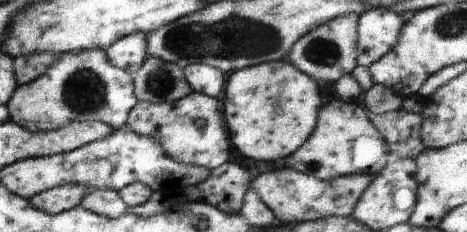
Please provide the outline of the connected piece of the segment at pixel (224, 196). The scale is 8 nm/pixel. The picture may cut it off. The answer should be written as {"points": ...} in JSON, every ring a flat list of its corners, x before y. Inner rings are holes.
{"points":[[224,162,210,171,204,182,196,185,202,196,202,203,210,204,226,214,240,214,242,198,248,193,250,176,240,166]]}

